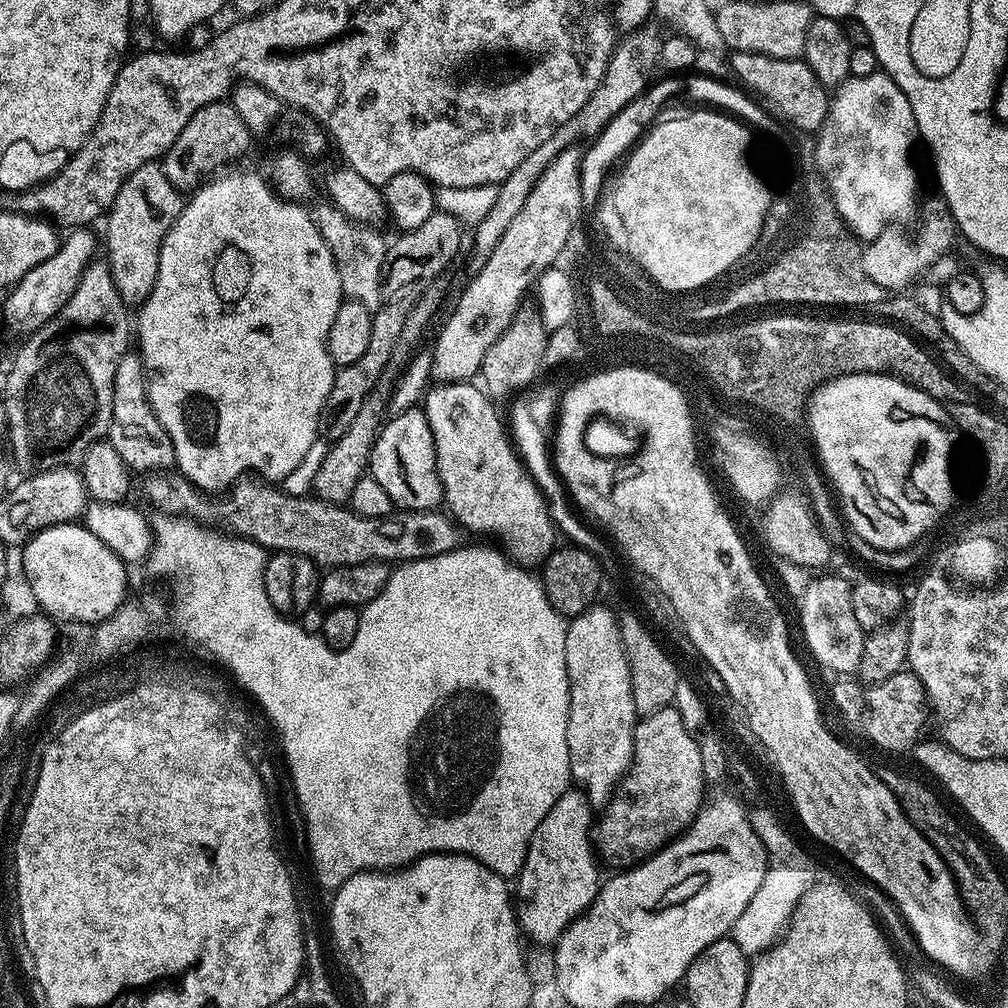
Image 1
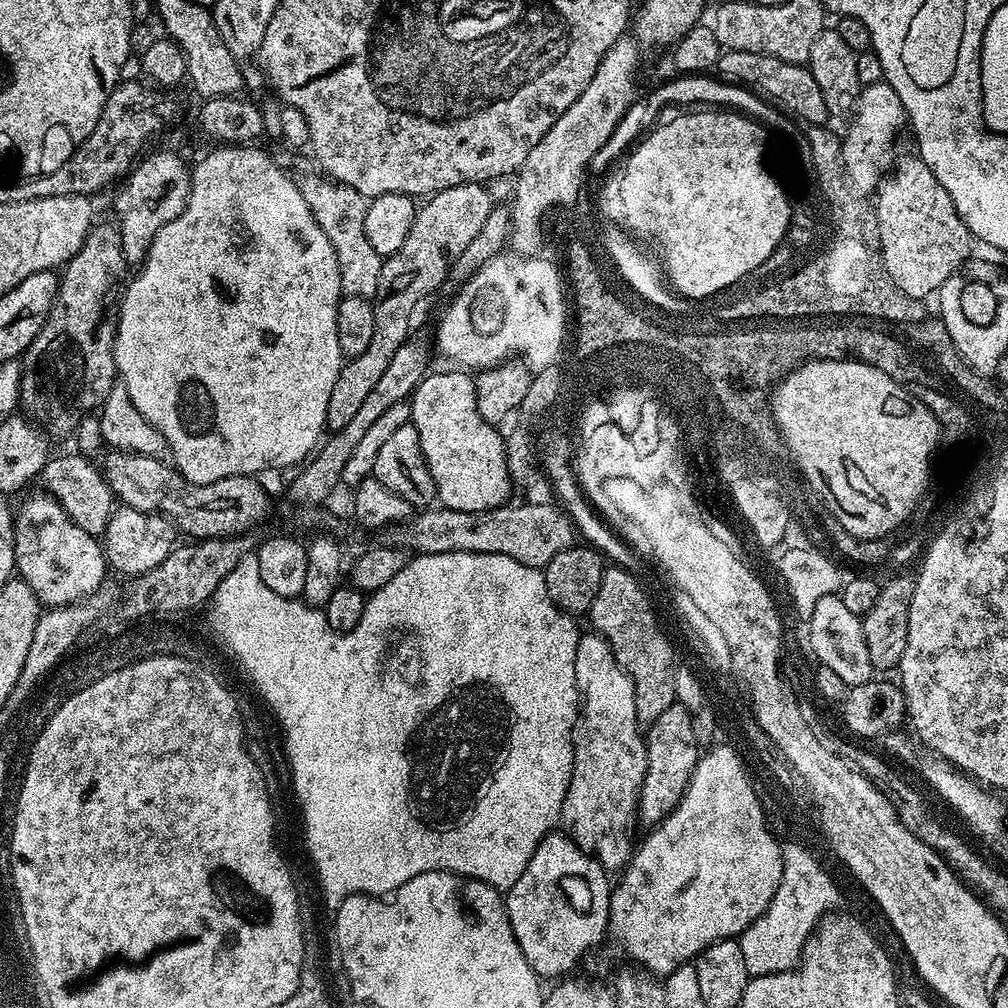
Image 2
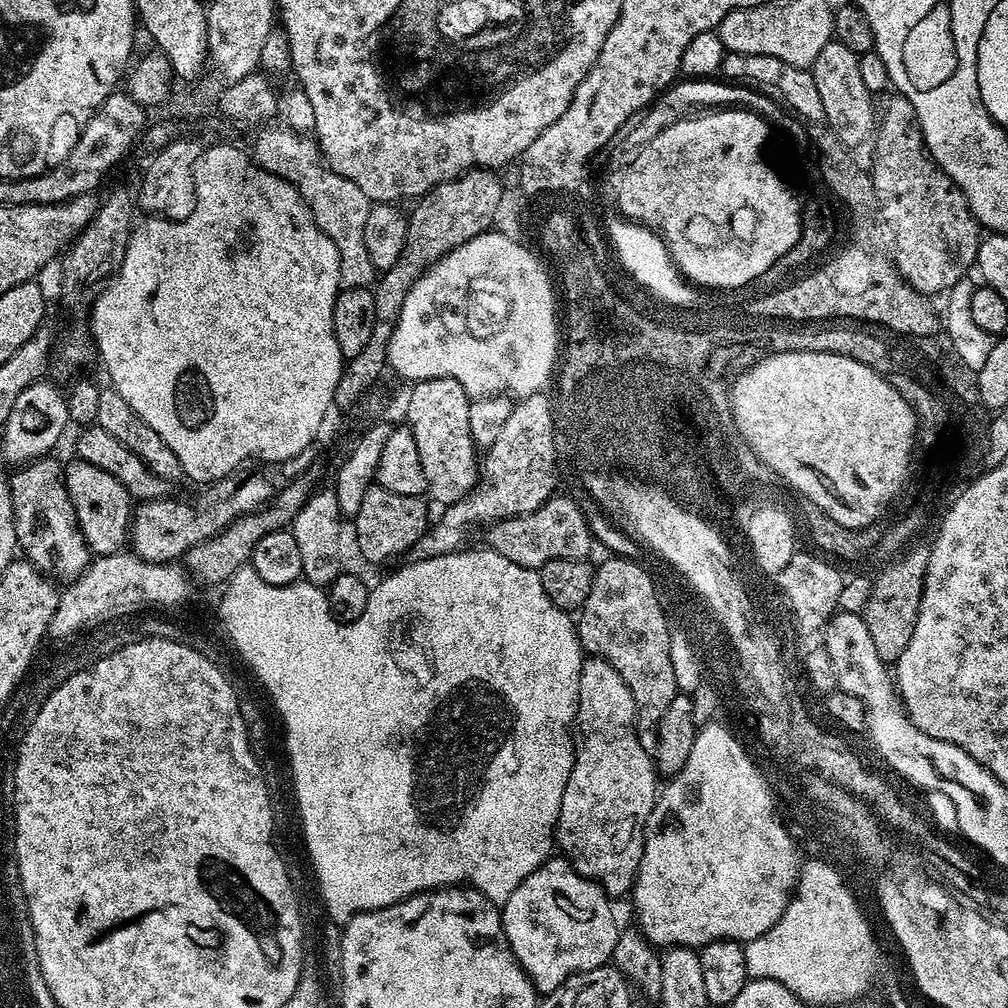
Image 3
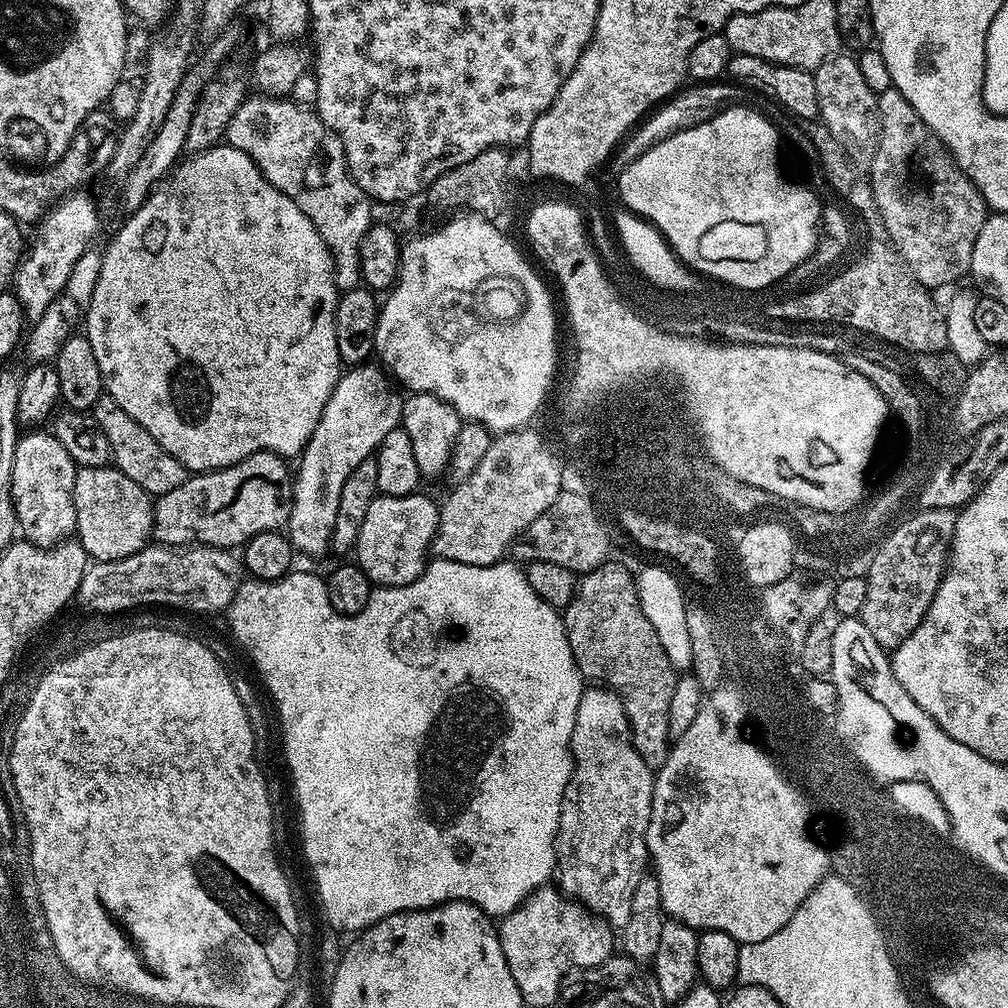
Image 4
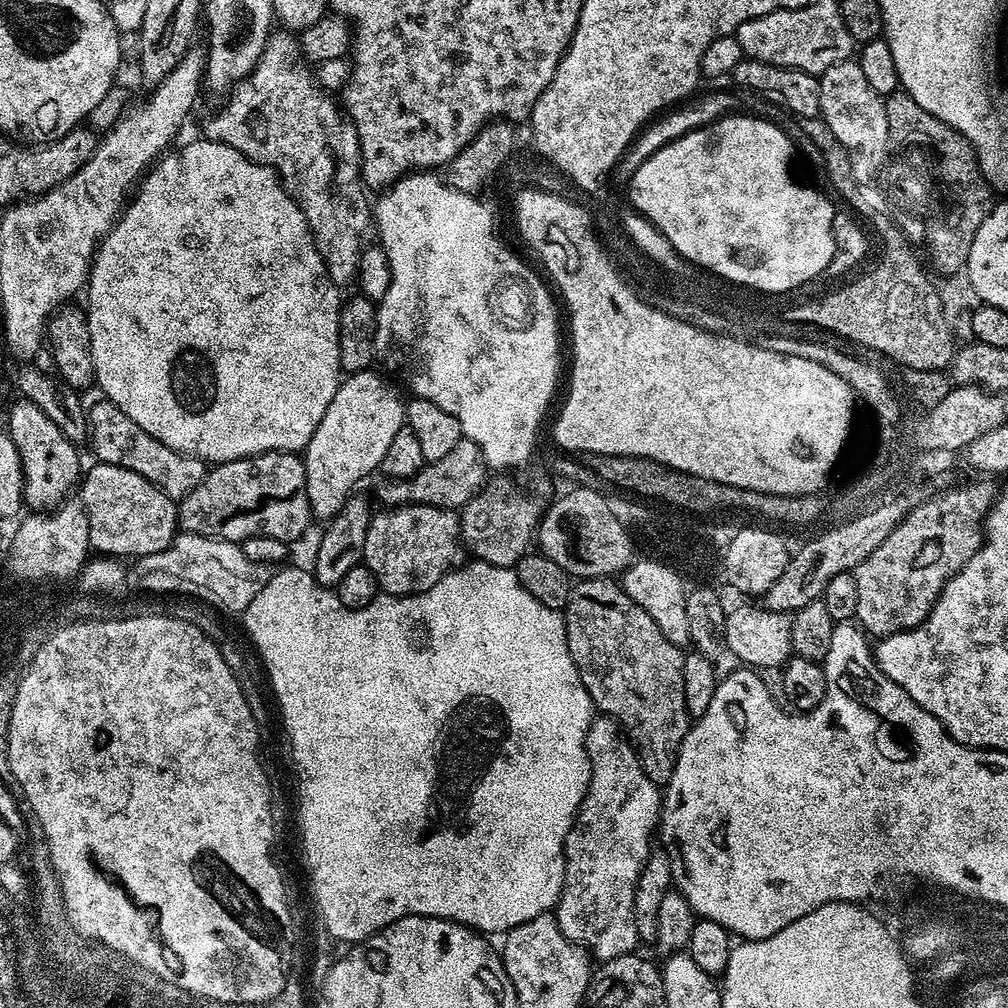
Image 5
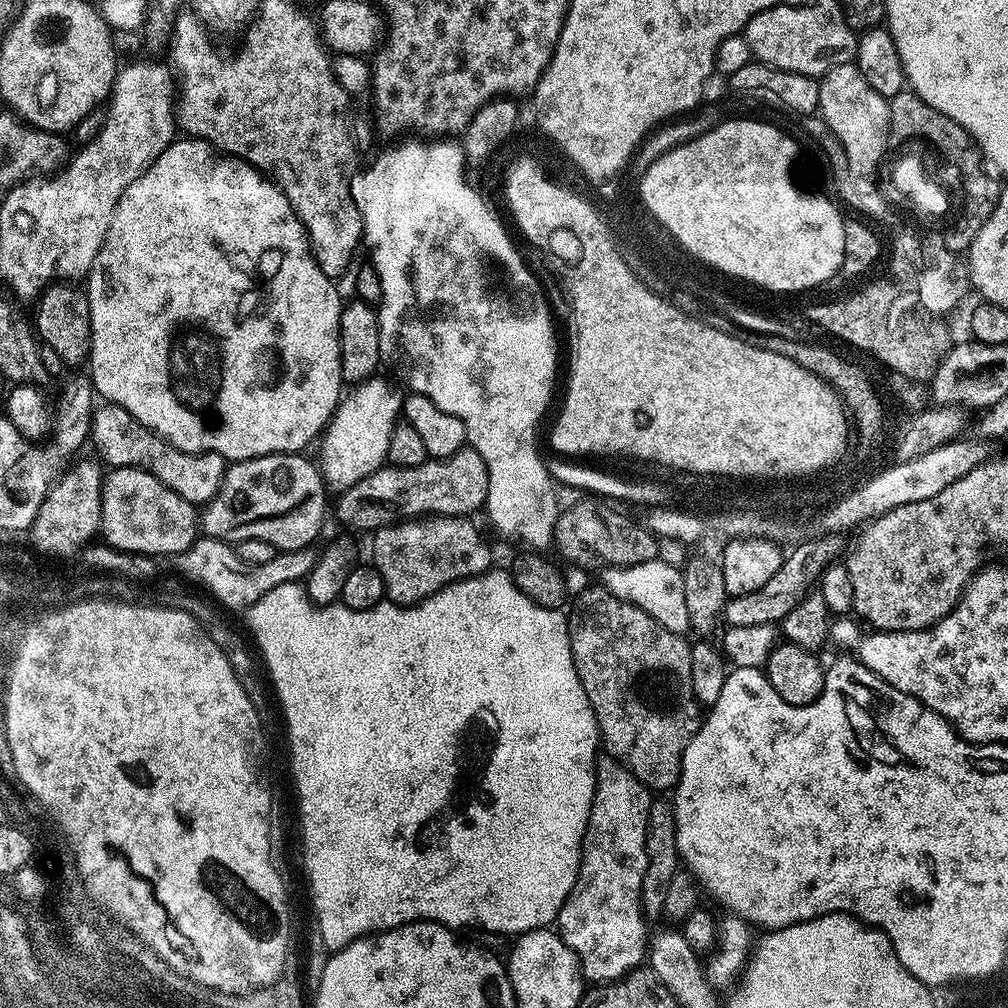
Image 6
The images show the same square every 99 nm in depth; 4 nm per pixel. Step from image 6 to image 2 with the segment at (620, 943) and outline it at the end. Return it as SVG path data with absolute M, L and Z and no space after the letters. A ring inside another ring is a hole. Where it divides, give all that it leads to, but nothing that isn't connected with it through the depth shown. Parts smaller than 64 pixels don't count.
M599 634L581 635L574 654L574 678L580 691L580 711L572 737L572 777L566 790L562 824L567 835L588 856L593 856L605 870L623 869L634 851L632 827L638 824L640 791L646 778L646 746L642 726L636 717L634 682L620 668L612 647Z

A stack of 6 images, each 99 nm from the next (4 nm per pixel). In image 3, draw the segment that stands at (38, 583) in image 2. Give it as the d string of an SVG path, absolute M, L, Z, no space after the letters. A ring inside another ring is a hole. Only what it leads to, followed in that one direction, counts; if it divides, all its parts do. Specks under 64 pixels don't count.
M52 459L33 460L11 473L16 542L23 559L45 576L56 582L71 582L88 567L90 549L64 485L65 465Z

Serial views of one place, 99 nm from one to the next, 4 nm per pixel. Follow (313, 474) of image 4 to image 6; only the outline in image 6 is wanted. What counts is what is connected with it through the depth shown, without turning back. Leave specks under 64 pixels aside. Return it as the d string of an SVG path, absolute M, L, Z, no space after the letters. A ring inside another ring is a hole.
M382 376L372 377L353 387L341 399L336 412L325 428L318 466L325 485L344 491L356 485L385 465L390 446L390 434L402 416L402 396L396 393Z

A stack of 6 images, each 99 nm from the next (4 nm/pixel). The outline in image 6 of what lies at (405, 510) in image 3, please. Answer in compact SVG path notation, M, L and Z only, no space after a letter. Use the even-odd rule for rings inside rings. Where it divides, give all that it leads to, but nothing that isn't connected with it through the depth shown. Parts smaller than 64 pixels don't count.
M434 516L379 528L371 537L371 563L382 574L387 599L401 606L421 604L448 584L489 571L492 548L472 522L462 516Z

